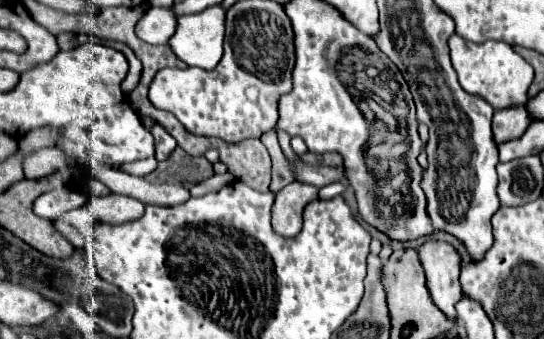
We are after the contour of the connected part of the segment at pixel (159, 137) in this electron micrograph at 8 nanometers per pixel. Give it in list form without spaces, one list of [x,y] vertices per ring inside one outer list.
[[[154,125],[150,129],[150,133],[152,133],[154,145],[156,145],[156,159],[164,161],[172,153],[172,149],[176,147],[176,141],[164,131],[164,127],[158,127],[158,125]]]

